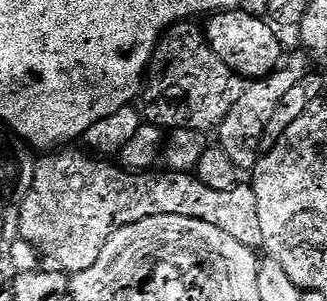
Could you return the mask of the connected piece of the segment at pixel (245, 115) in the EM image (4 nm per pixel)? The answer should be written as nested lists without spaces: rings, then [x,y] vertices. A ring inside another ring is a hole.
[[[303,53],[300,54],[284,54],[278,67],[270,75],[265,76],[264,79],[248,82],[243,88],[237,105],[233,105],[233,109],[229,109],[229,113],[219,122],[217,128],[217,136],[219,135],[218,150],[223,151],[233,166],[238,168],[240,172],[250,172],[258,163],[261,154],[262,134],[265,133],[265,127],[272,118],[274,109],[277,108],[278,103],[285,97],[289,89],[292,89],[293,85],[297,85],[309,73],[308,56]]]

